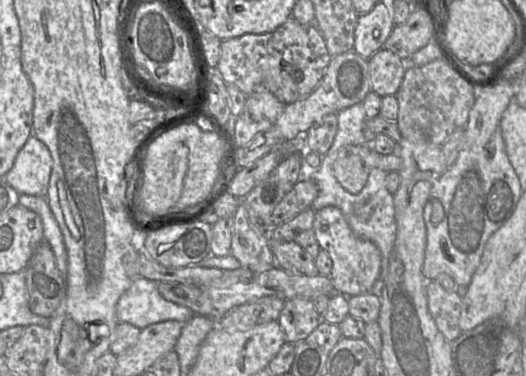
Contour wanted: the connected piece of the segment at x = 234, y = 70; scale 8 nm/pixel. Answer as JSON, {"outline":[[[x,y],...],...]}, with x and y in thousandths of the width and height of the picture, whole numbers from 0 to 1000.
{"outline":[[[555,43],[530,74],[506,90],[464,90],[422,106],[413,186],[432,226],[447,226],[473,255],[490,231],[504,231],[540,277],[559,274],[587,253],[610,215],[631,149],[601,64],[572,64]]]}

